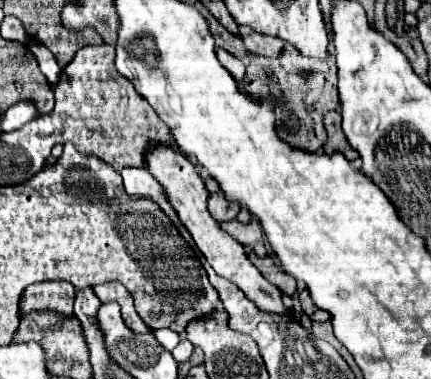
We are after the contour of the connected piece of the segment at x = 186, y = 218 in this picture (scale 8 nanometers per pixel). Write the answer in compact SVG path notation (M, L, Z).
M169 147L149 149L149 153L145 155L145 167L165 187L165 191L169 193L169 201L171 201L173 209L177 211L179 219L183 221L183 225L193 235L199 251L205 255L205 259L217 271L217 275L233 281L243 291L253 291L253 303L259 309L275 311L275 313L287 313L287 309L281 303L281 291L273 283L265 281L265 277L259 273L259 269L253 263L247 263L249 259L243 251L243 245L239 241L235 241L229 233L225 233L219 227L217 221L213 221L211 213L207 211L209 191L205 187L205 181L199 175L199 171L185 157L181 157L181 153L177 153L175 149L169 149Z

